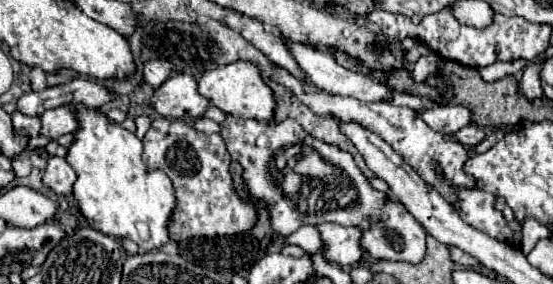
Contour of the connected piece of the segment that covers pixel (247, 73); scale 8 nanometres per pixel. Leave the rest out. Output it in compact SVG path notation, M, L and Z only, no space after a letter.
M235 62L235 64L227 64L223 68L215 68L211 72L205 72L199 78L199 92L203 96L207 96L217 108L221 108L223 112L231 114L231 116L239 116L239 118L253 118L259 122L267 122L273 120L275 116L275 96L273 90L267 86L267 82L261 76L261 70L253 64L253 62Z

